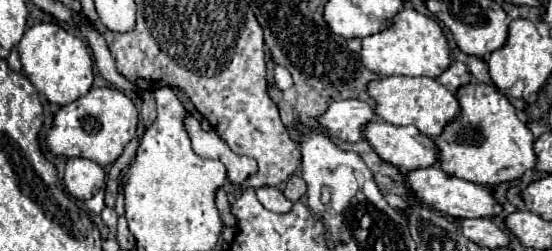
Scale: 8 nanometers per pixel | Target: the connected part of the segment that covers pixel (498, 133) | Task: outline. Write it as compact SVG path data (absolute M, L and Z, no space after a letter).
M470 82L456 90L456 98L460 114L444 126L440 136L434 138L438 164L446 174L492 188L500 182L516 180L526 170L534 168L534 136L528 126L518 120L514 106L496 86Z

